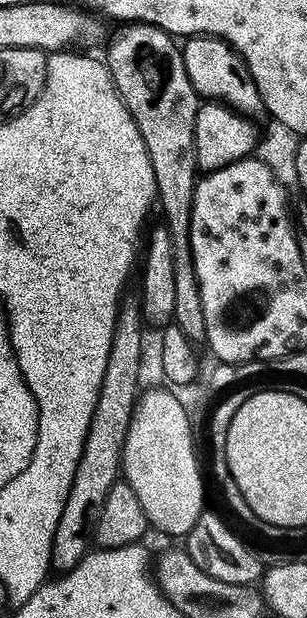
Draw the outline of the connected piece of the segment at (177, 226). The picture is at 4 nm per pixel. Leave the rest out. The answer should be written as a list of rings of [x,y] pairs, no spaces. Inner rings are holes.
[[[128,22],[108,42],[107,71],[138,127],[153,165],[156,198],[163,211],[163,225],[170,237],[173,254],[173,281],[176,282],[174,324],[196,347],[207,342],[204,311],[201,309],[199,282],[193,265],[191,217],[193,193],[198,182],[193,129],[199,112],[200,96],[185,71],[183,52],[167,31],[148,23]]]

